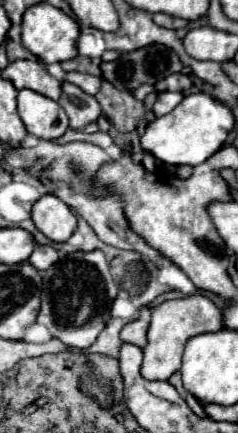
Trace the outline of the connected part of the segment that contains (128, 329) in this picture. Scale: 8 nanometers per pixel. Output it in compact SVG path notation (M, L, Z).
M136 319L128 325L124 325L124 329L120 331L120 339L124 343L134 343L138 347L146 347L146 333L148 333L148 321Z

